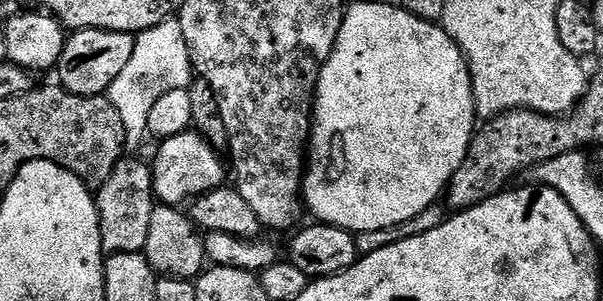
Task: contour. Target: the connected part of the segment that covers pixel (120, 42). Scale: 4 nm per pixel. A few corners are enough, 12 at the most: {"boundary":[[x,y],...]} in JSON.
{"boundary":[[92,27],[68,34],[58,82],[107,95],[136,36]]}

